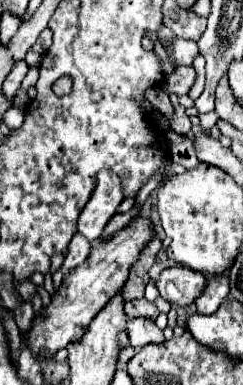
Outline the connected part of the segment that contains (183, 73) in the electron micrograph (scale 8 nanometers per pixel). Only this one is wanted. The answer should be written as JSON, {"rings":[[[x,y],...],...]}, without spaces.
{"rings":[[[189,65],[189,67],[177,67],[171,75],[165,77],[161,89],[165,93],[175,93],[175,95],[185,95],[191,85],[195,83],[195,69]]]}

